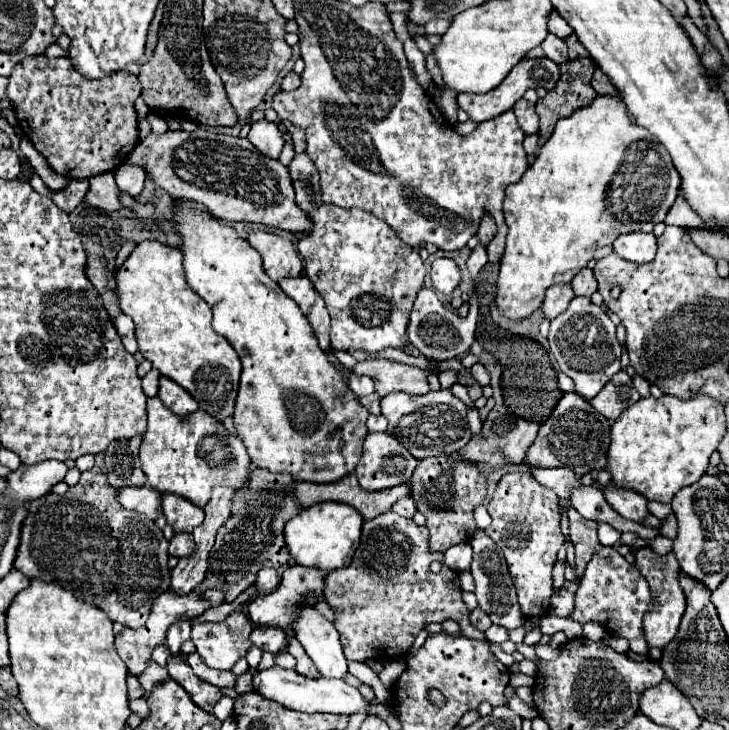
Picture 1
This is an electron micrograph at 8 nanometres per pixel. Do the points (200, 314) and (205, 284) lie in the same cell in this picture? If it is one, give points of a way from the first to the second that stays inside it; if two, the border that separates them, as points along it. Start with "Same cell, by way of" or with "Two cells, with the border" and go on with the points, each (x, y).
Two cells, with the border (179, 247), (183, 254), (184, 274), (188, 281), (188, 286), (210, 306), (213, 314), (211, 325), (214, 332), (226, 338), (240, 357), (240, 384)

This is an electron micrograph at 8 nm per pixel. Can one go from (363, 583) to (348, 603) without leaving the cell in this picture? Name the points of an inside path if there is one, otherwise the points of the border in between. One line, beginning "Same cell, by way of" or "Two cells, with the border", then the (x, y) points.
Same cell, by way of (355, 592)

